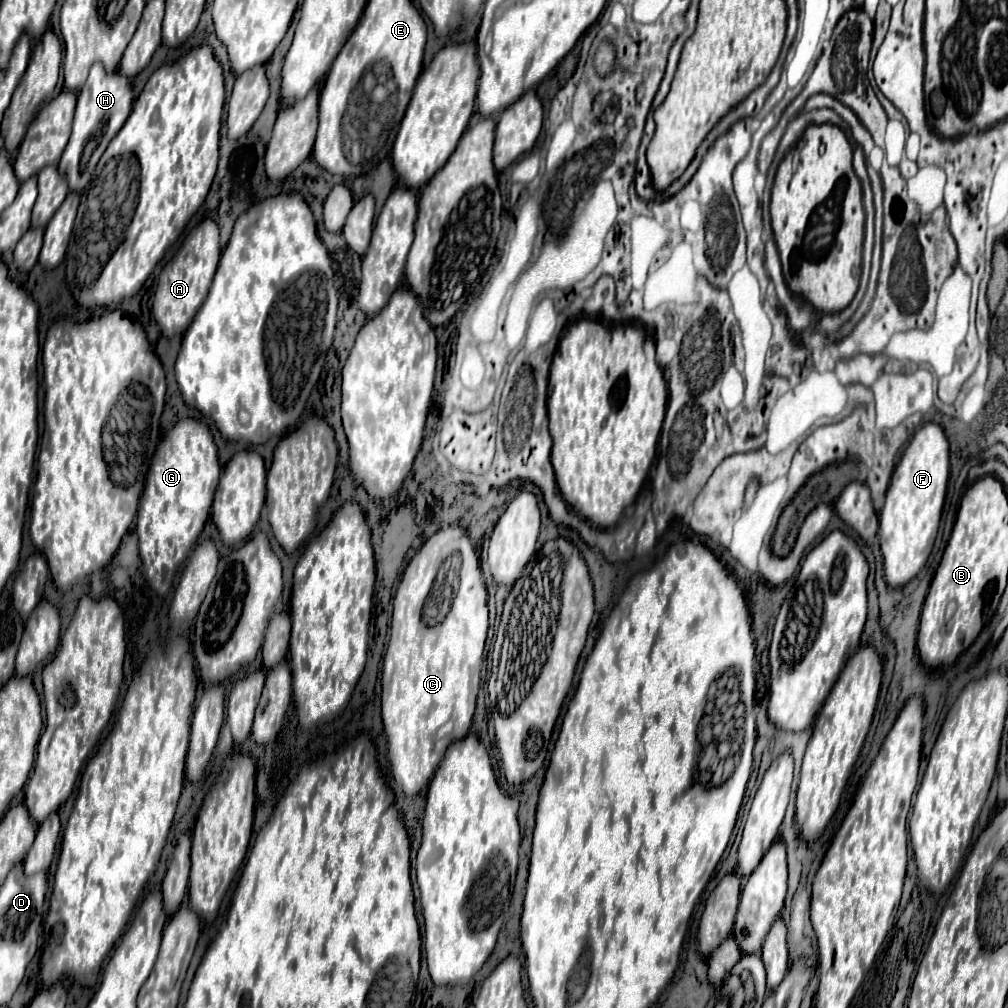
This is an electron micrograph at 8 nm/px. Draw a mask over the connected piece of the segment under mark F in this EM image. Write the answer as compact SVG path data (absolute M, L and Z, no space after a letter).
M924 423L910 437L892 473L886 501L878 513L878 539L884 555L884 577L892 587L902 587L912 581L932 551L942 515L948 473L948 439L940 425Z

